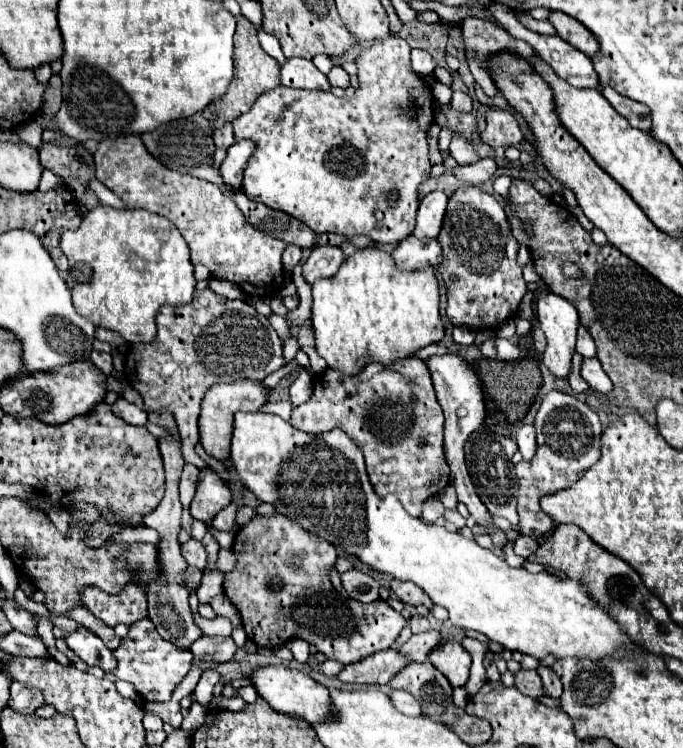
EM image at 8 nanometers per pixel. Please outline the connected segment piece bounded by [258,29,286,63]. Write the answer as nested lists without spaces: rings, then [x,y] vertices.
[[[258,29],[258,39],[260,39],[262,49],[264,49],[270,57],[274,57],[278,63],[284,63],[284,61],[286,61],[286,57],[284,57],[284,53],[282,53],[280,43],[278,43],[276,37],[272,37],[272,35],[266,33],[264,29]]]

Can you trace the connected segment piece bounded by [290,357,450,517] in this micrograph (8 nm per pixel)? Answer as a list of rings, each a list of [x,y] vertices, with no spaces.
[[[408,357],[408,359],[398,359],[390,365],[372,361],[364,365],[362,371],[356,375],[344,375],[342,371],[328,369],[320,377],[316,377],[314,395],[306,403],[292,409],[290,423],[292,427],[300,431],[308,431],[308,433],[320,433],[332,427],[342,429],[362,449],[370,483],[374,485],[376,493],[378,495],[394,493],[410,515],[420,517],[422,503],[428,497],[442,493],[444,487],[450,483],[450,467],[442,451],[444,415],[436,399],[428,367],[420,359]]]

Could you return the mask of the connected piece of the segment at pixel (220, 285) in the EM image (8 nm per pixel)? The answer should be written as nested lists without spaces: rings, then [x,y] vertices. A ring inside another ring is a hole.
[[[210,279],[210,287],[212,287],[218,295],[224,295],[224,297],[230,297],[230,299],[246,299],[246,297],[244,297],[244,291],[238,289],[236,285],[228,283],[228,281]]]

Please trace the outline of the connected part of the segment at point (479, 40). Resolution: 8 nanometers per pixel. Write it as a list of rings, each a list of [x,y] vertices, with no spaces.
[[[468,17],[462,21],[462,39],[464,39],[464,57],[468,67],[476,79],[476,83],[484,89],[488,97],[496,95],[496,87],[492,77],[486,75],[486,57],[498,49],[510,49],[528,61],[535,52],[522,39],[508,35],[490,21]]]

